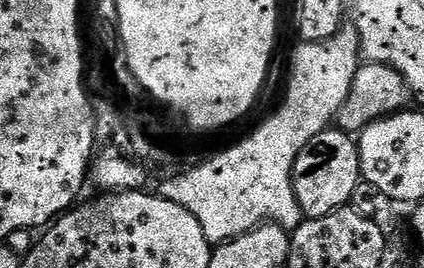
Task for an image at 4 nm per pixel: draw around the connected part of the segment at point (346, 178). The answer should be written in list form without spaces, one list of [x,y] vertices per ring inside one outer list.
[[[338,128],[322,130],[297,156],[291,173],[291,187],[295,189],[297,204],[307,218],[329,216],[335,210],[342,210],[361,186],[359,168],[359,144],[348,131]]]

